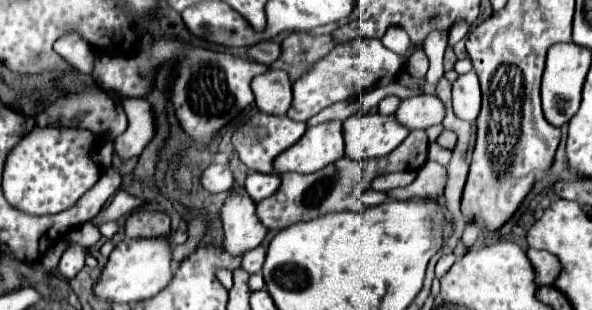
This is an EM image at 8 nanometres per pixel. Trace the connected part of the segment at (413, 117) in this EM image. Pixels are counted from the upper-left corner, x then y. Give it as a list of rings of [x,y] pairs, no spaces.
[[[414,95],[402,99],[396,109],[396,121],[406,129],[428,129],[432,125],[440,125],[444,119],[444,105],[436,95]]]

